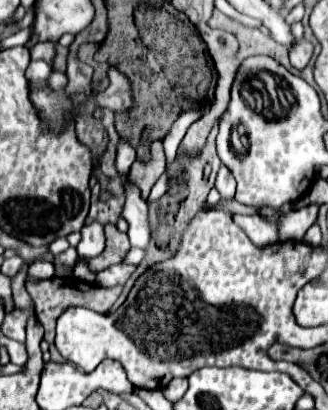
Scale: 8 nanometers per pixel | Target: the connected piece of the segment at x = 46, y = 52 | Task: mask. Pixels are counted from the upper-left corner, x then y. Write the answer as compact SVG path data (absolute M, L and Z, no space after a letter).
M38 42L29 49L30 57L34 59L44 59L50 65L53 65L56 43L54 42Z

